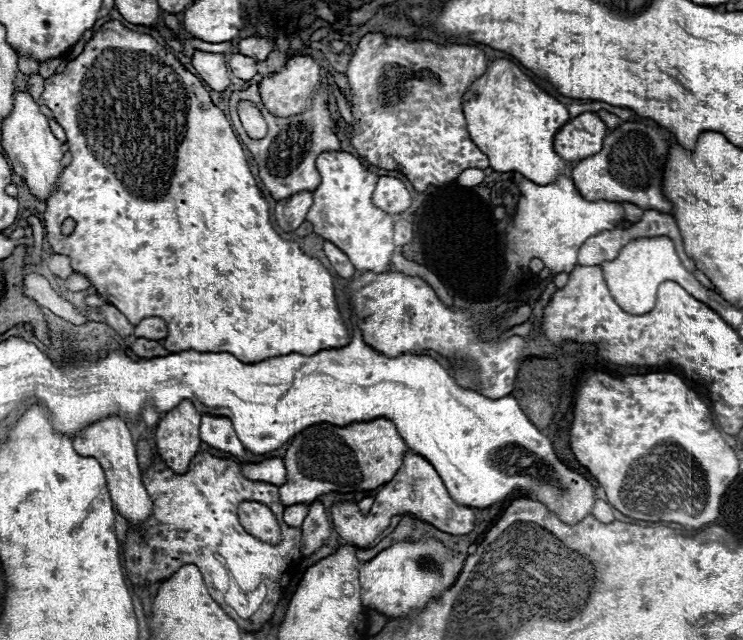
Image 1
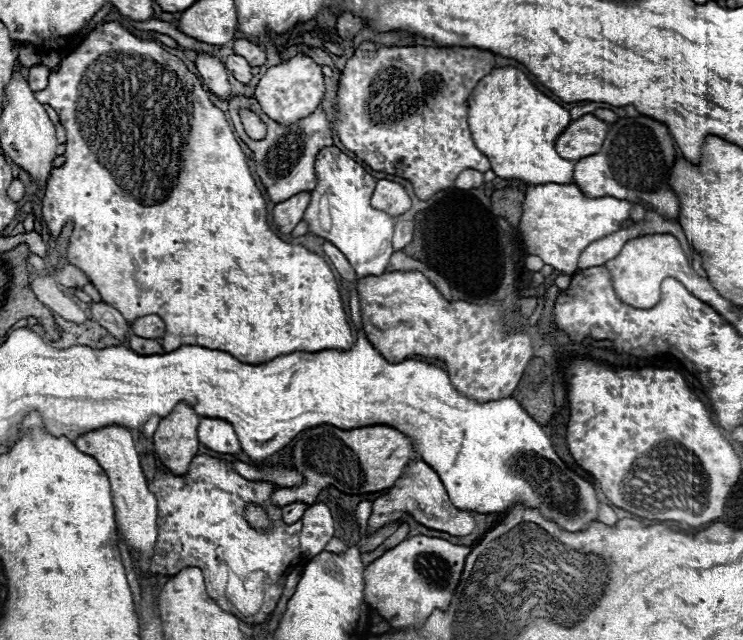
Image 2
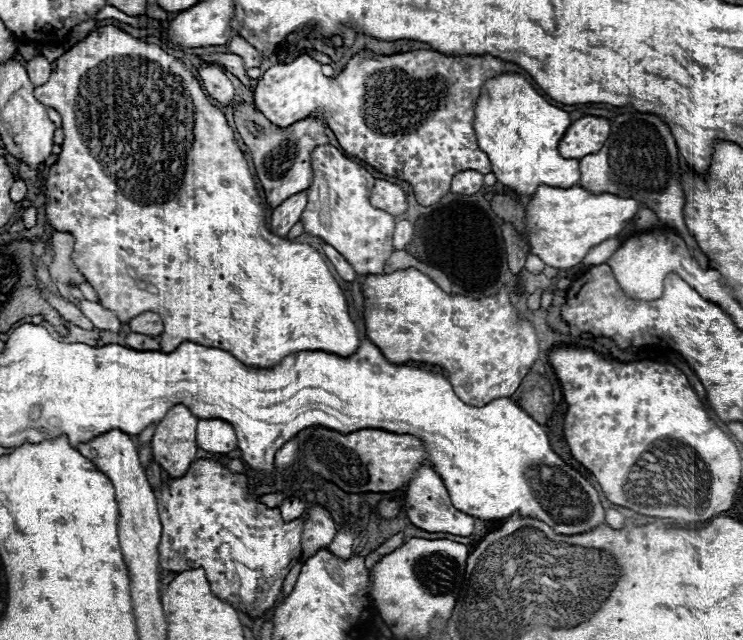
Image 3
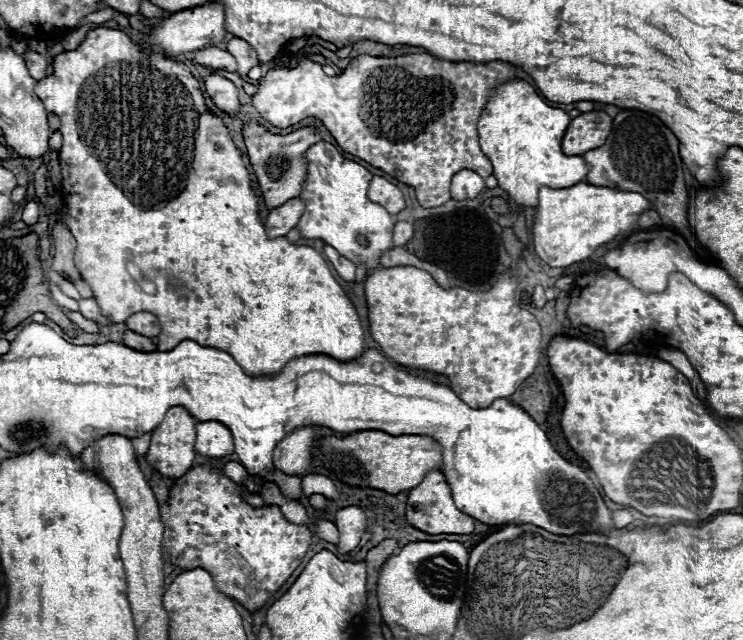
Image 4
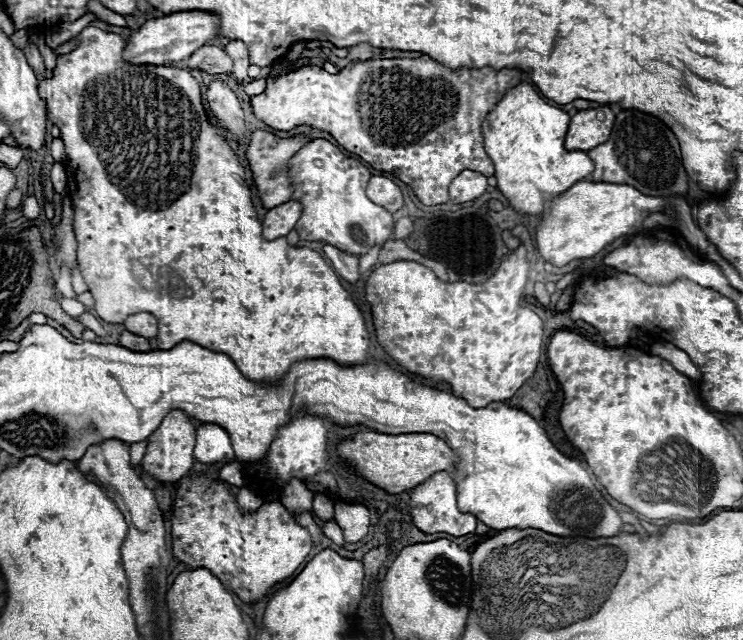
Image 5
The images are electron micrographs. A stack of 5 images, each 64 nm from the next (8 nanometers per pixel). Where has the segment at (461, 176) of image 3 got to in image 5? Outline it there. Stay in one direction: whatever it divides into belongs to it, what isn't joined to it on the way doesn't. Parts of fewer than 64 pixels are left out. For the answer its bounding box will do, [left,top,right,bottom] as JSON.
[450,170,488,204]

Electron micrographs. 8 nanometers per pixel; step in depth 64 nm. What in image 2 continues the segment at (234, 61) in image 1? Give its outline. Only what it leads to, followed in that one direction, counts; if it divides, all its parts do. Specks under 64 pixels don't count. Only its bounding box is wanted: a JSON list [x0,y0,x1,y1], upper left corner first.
[226,54,252,84]

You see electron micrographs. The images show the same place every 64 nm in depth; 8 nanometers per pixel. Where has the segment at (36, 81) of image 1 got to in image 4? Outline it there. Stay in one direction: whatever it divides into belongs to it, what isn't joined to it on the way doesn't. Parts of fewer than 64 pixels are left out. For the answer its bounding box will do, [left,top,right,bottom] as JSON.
[24,52,48,80]

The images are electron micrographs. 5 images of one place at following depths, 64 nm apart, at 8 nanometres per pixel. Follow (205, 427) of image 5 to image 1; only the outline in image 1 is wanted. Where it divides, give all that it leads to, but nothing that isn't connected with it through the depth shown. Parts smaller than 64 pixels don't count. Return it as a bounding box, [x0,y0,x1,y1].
[200,414,246,458]

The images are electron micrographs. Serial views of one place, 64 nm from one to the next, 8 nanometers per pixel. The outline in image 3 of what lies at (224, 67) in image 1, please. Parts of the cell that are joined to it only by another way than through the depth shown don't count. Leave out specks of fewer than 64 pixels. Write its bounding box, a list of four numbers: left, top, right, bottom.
[198,62,234,104]

